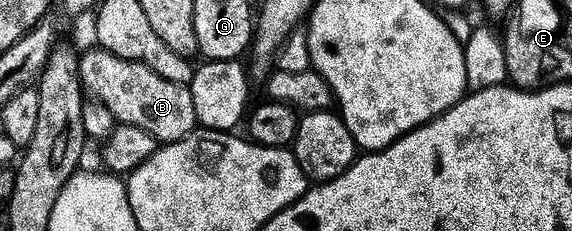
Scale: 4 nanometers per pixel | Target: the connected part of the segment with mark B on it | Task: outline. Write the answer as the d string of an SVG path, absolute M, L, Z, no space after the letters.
M93 48L90 54L82 53L80 61L84 93L106 105L120 125L146 130L161 144L183 141L198 129L190 87L171 84L171 80L163 80L163 76L151 68L128 62L100 48Z

